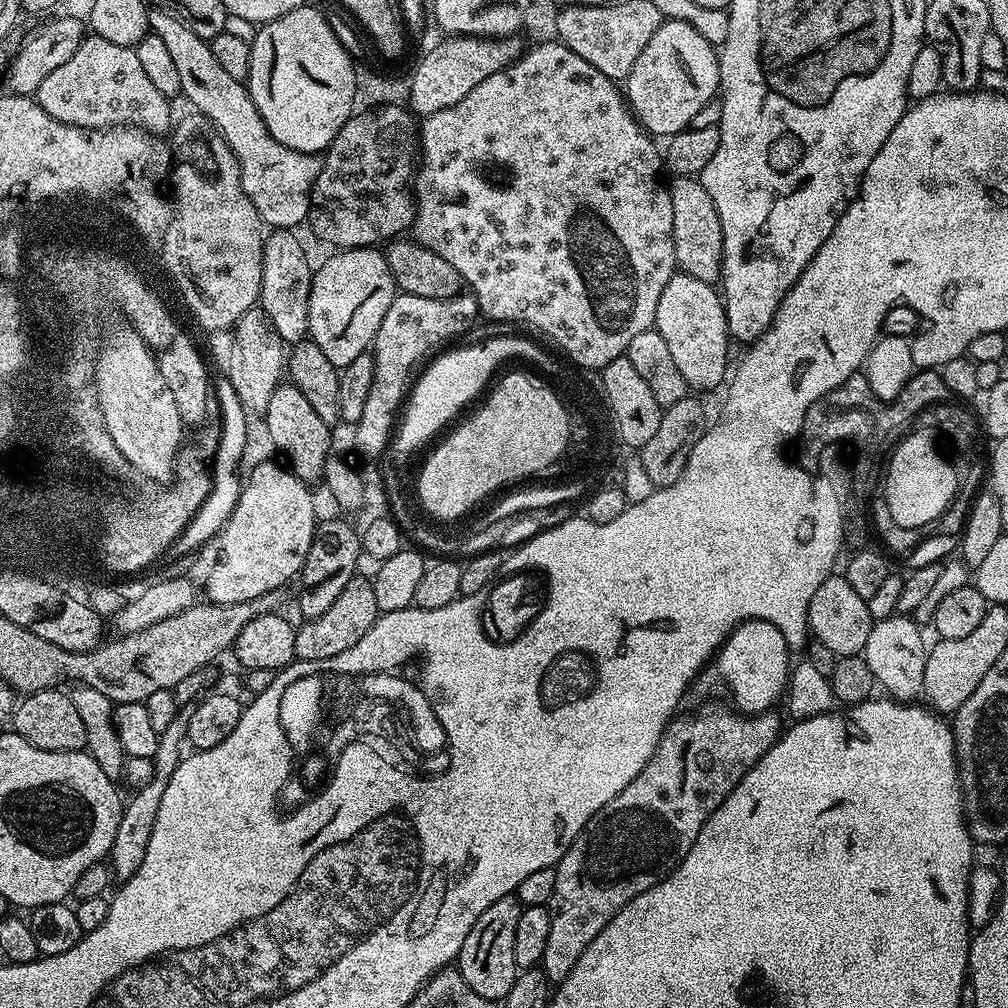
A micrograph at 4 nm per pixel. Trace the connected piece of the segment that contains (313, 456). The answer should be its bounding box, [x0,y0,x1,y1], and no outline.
[262,382,333,482]

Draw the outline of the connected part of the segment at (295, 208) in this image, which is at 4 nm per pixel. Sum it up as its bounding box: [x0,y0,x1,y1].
[148,7,321,230]

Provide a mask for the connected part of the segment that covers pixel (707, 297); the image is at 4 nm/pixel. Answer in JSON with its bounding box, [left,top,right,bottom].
[654,271,730,393]

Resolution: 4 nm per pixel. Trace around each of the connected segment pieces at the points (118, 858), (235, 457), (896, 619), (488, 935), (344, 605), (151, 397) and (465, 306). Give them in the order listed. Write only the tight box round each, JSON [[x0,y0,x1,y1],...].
[[110,720,188,882],[173,374,249,556],[862,614,927,698],[458,895,521,1002],[294,578,381,662],[95,330,182,486],[354,292,479,458]]

